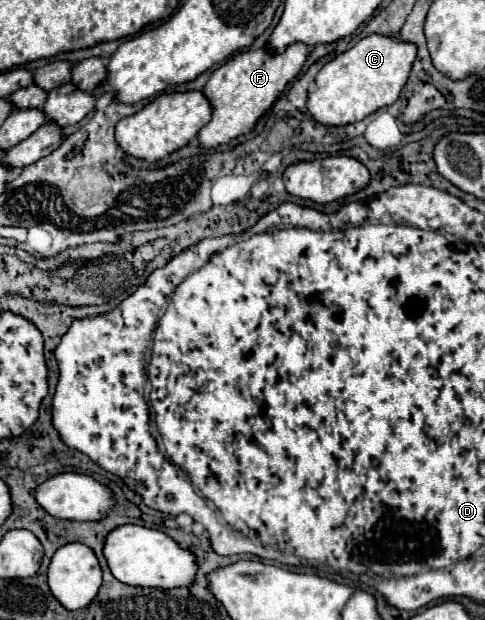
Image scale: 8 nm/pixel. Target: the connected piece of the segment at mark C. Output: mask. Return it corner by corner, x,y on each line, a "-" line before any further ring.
369,34
361,38
353,48
321,68
315,80
317,88
307,100
309,112
325,126
341,126
363,120
375,110
393,104
409,78
415,54
415,46
411,46
411,42
399,42
397,36

